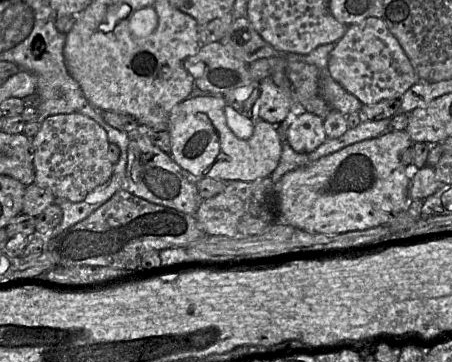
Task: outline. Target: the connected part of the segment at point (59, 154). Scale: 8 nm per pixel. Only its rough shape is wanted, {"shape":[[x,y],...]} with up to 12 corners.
{"shape":[[79,114],[46,117],[34,184],[80,202],[113,172],[106,131]]}

